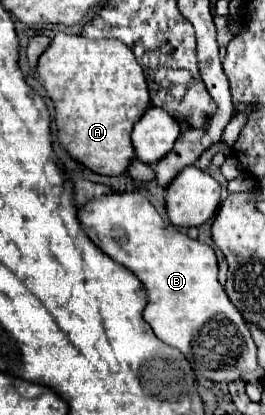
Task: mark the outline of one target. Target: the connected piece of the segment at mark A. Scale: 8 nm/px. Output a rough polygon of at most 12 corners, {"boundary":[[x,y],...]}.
{"boundary":[[58,32],[36,76],[64,152],[104,176],[134,158],[150,92],[120,40]]}

